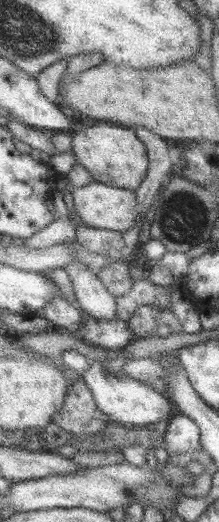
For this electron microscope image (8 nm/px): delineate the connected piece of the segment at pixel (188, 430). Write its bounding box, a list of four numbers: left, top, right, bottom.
[164,414,200,458]

